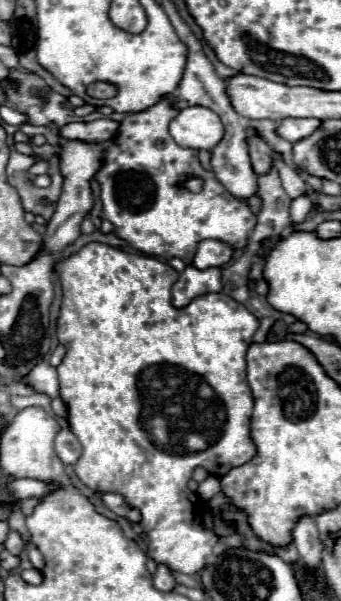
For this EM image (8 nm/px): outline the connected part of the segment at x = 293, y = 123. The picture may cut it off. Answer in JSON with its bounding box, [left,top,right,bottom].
[278,118,320,142]

